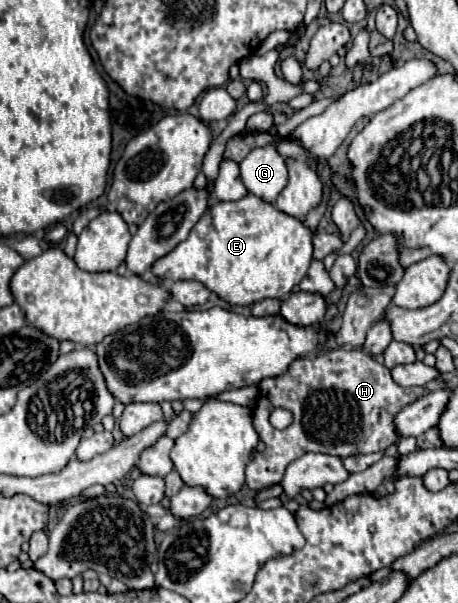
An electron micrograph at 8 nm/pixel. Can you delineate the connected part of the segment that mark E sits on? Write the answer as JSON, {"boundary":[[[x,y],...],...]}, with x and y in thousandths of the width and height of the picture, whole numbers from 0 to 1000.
{"boundary":[[[539,322],[517,335],[469,335],[465,342],[456,342],[452,352],[434,362],[434,368],[413,385],[413,395],[386,405],[369,421],[338,431],[330,451],[343,461],[356,458],[378,468],[434,464],[500,504],[548,507],[579,494],[618,498],[627,488],[635,488],[640,474],[648,474],[670,454],[679,428],[683,428],[683,381],[670,378],[653,362],[640,362],[605,348],[596,338],[552,322]]]}

